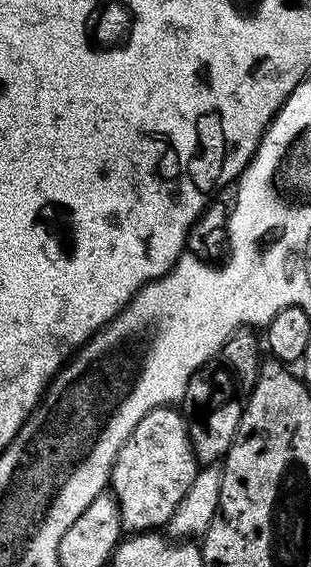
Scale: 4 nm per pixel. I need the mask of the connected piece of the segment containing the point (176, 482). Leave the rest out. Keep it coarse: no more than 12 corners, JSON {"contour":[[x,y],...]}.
{"contour":[[175,406],[111,462],[124,529],[170,525],[201,467]]}

